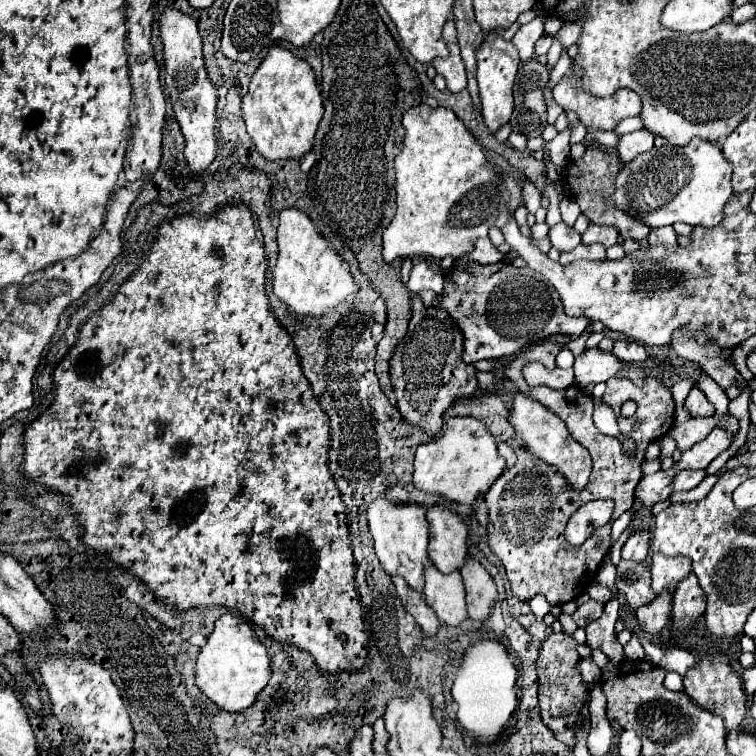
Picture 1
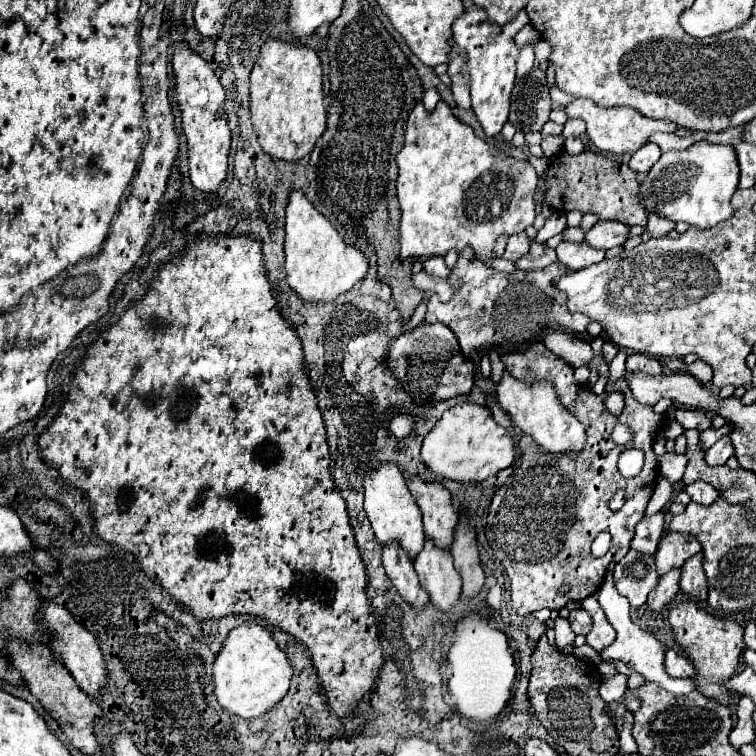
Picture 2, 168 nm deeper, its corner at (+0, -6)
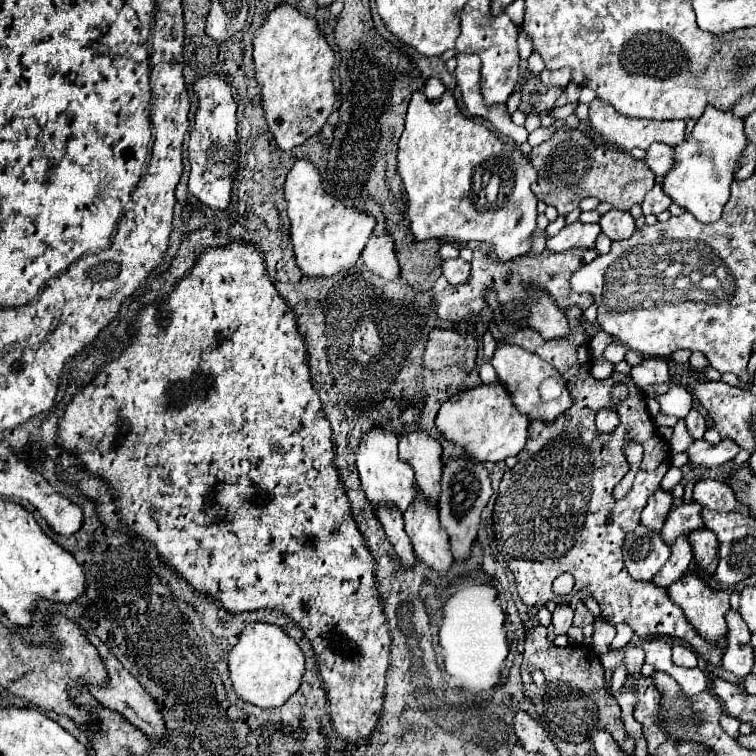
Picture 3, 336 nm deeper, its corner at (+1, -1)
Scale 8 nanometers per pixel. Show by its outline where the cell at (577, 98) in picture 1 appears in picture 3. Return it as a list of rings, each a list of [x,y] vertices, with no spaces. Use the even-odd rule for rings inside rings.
[[[594,99],[590,103],[590,123],[598,135],[602,135],[608,143],[612,143],[620,151],[630,151],[634,147],[648,149],[652,143],[668,143],[668,145],[680,145],[684,141],[684,127],[686,121],[648,121],[648,119],[630,119],[622,113],[618,113],[612,105],[604,105],[600,99]]]

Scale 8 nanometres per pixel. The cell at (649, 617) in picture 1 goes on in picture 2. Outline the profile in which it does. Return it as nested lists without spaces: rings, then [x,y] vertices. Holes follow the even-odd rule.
[[[673,568],[667,574],[663,574],[663,578],[659,578],[657,586],[651,590],[647,606],[651,610],[663,610],[665,606],[669,606],[669,602],[679,592],[679,578],[681,578],[681,568]]]

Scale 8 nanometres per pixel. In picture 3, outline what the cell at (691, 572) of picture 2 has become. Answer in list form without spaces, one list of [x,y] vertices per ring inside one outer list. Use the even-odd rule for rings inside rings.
[[[698,529],[694,533],[690,533],[690,545],[692,545],[692,553],[694,553],[694,563],[698,567],[698,571],[710,579],[716,565],[718,565],[718,539],[712,531],[708,529]]]

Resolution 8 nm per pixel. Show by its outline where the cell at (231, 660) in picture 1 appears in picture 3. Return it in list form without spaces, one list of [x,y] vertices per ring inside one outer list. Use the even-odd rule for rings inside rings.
[[[248,623],[238,635],[238,643],[228,651],[228,677],[236,695],[256,707],[280,707],[300,687],[304,675],[304,655],[294,639],[270,623]]]

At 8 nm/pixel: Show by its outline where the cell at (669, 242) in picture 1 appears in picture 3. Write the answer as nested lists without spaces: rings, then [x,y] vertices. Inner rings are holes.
[[[658,181],[658,183],[646,193],[646,199],[642,201],[642,211],[644,211],[644,215],[646,215],[646,209],[648,209],[648,215],[650,215],[650,213],[660,215],[662,211],[666,211],[666,209],[670,207],[670,203],[672,203],[672,199],[666,197],[666,193],[662,191],[662,185],[660,185],[660,181]]]

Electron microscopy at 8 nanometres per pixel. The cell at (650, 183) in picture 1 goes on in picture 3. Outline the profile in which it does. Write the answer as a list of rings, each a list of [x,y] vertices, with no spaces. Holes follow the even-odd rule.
[[[706,107],[690,137],[674,149],[678,161],[674,163],[674,169],[666,173],[666,179],[662,179],[662,189],[668,197],[672,197],[676,205],[690,211],[698,221],[718,221],[730,197],[730,183],[734,181],[734,171],[742,159],[742,151],[746,149],[746,145],[748,141],[742,119],[732,117],[732,113]]]

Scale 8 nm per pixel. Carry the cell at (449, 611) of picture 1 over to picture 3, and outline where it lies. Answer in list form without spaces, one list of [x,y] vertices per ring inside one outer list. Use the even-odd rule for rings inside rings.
[[[420,493],[418,501],[406,511],[404,521],[418,561],[428,565],[440,577],[446,577],[452,569],[454,557],[450,553],[446,531],[440,527],[438,509],[428,507]]]

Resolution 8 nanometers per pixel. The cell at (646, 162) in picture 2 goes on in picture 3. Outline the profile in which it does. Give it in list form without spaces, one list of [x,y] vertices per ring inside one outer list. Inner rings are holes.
[[[654,143],[646,151],[644,161],[656,177],[664,177],[668,173],[668,169],[674,165],[674,147],[670,147],[666,143]]]

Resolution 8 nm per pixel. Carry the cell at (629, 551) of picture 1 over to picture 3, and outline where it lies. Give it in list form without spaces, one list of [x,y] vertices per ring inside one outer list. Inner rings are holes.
[[[658,489],[646,503],[642,515],[640,515],[640,523],[646,525],[648,529],[654,529],[654,531],[660,531],[662,525],[664,525],[664,519],[672,507],[672,493],[666,493],[662,489]]]

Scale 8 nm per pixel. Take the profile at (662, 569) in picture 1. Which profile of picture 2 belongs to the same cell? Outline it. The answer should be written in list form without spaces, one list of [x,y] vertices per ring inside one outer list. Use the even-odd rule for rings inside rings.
[[[665,532],[665,536],[659,542],[659,548],[655,552],[655,564],[659,574],[665,574],[667,570],[675,566],[683,566],[687,558],[697,554],[701,550],[701,544],[697,538],[689,534],[679,534],[679,532]]]

